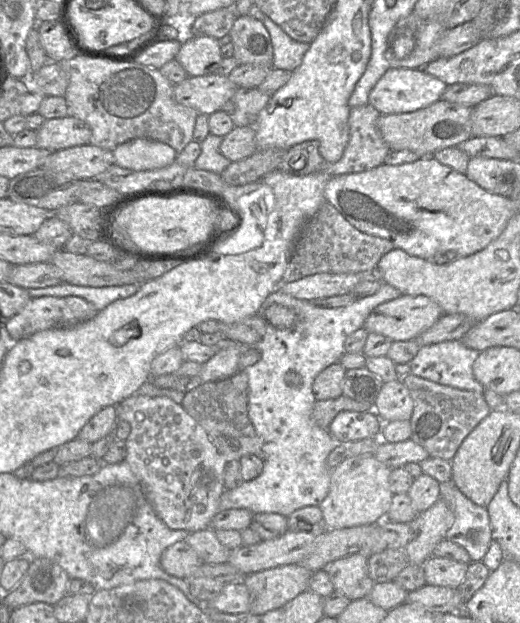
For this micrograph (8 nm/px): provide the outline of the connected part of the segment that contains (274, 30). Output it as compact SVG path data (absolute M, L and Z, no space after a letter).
M267 16L262 22L267 28L272 42L274 54L272 68L293 72L301 65L310 43L298 42L292 39Z

